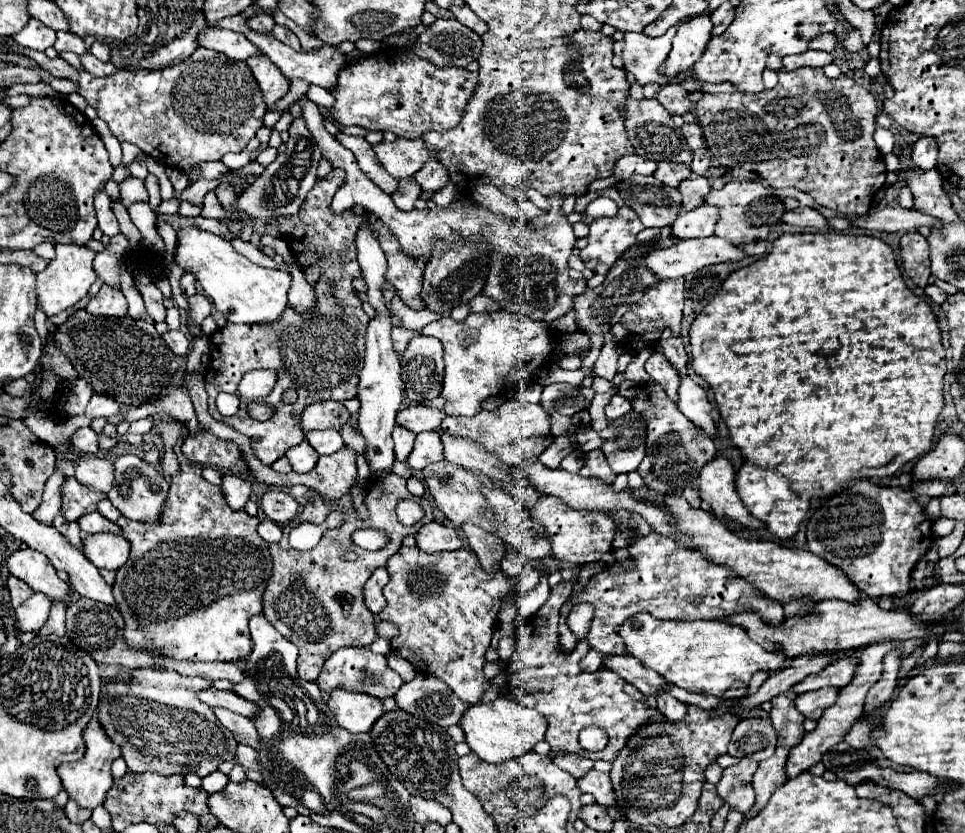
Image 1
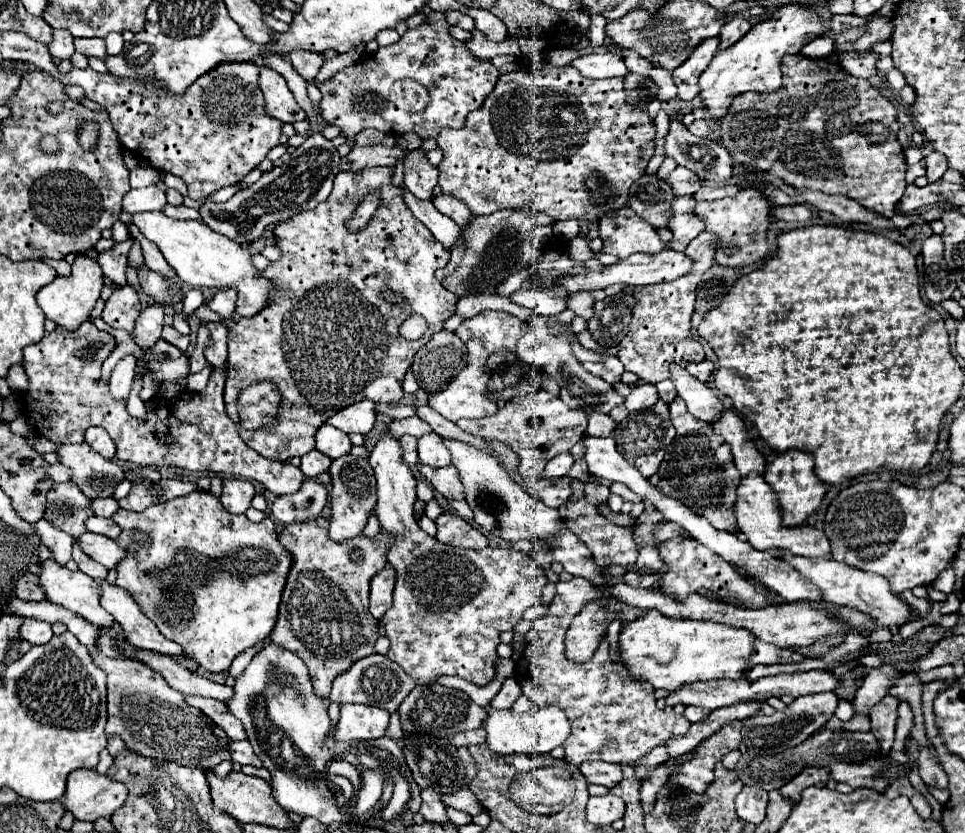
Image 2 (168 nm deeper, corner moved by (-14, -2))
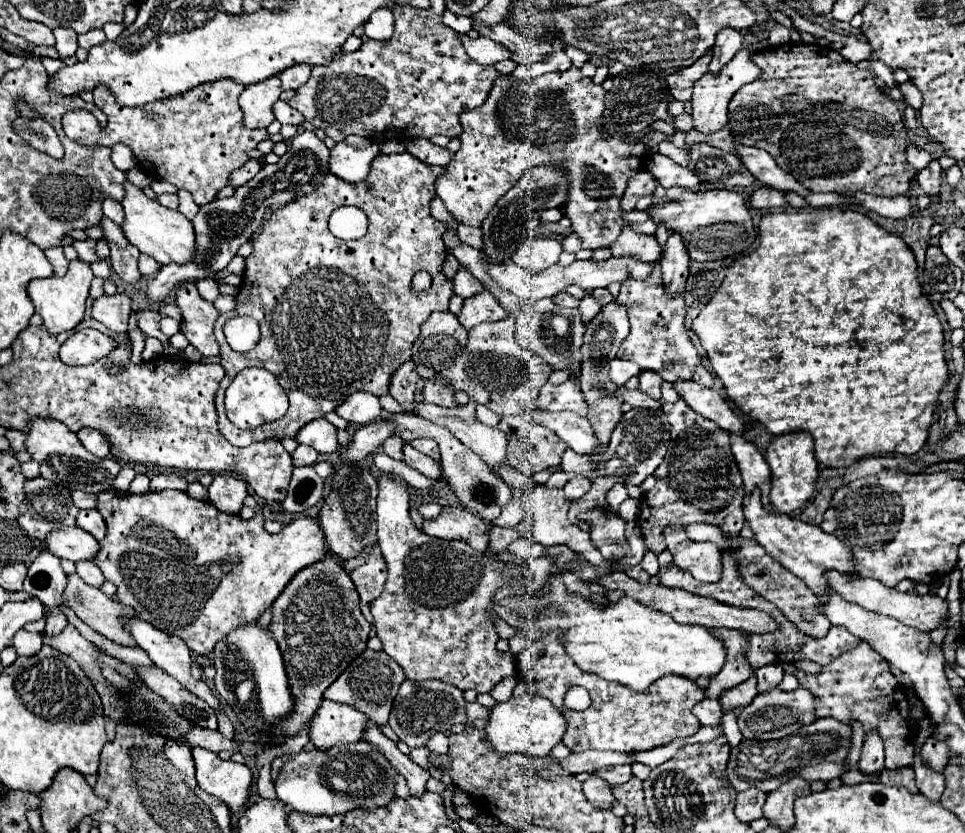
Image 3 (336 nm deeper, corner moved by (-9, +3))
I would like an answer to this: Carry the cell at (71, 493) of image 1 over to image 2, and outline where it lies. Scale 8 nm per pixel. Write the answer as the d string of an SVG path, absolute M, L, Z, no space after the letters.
M58 483L48 493L48 509L44 517L72 537L78 537L86 533L84 521L94 515L92 501L94 499L84 495L76 483Z

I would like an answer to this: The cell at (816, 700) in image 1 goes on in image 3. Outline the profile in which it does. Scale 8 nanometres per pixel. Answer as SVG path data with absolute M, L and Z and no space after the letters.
M779 686L761 692L755 696L755 700L745 706L739 714L739 728L745 738L757 738L757 740L777 740L793 734L799 730L799 726L807 726L815 720L815 698L805 688L797 688L793 692L785 692Z

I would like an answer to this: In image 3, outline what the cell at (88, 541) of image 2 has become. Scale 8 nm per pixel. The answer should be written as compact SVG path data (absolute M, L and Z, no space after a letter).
M79 526L53 530L53 534L49 534L49 538L43 540L43 544L53 556L65 558L71 562L93 560L93 556L99 550L99 542Z

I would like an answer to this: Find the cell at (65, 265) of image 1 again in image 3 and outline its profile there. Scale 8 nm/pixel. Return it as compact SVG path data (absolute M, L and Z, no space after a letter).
M73 260L69 266L69 272L63 278L51 276L45 280L31 280L27 286L27 294L35 306L35 312L41 316L45 328L49 330L49 334L57 336L65 330L73 330L85 314L85 300L89 296L89 286L93 280L93 272L89 268L89 264L81 262L81 260Z

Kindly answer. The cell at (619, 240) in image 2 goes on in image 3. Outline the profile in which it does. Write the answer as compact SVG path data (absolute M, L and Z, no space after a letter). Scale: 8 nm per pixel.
M625 226L619 240L611 246L613 256L631 256L639 262L659 262L661 258L661 246L655 236L643 236L631 230L631 226Z

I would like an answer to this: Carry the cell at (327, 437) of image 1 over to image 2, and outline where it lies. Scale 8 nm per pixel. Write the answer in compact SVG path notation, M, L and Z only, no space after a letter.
M324 423L316 433L316 449L320 453L328 455L330 459L338 459L338 457L350 453L352 443L350 443L350 437L346 433Z

